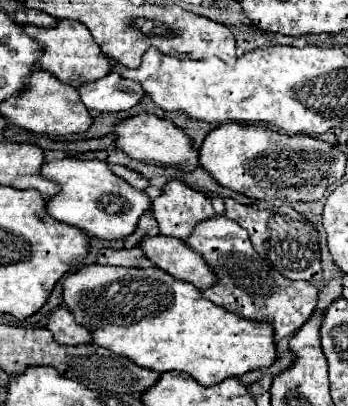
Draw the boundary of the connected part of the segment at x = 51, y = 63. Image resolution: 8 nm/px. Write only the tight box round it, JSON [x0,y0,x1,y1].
[24,21,112,87]

